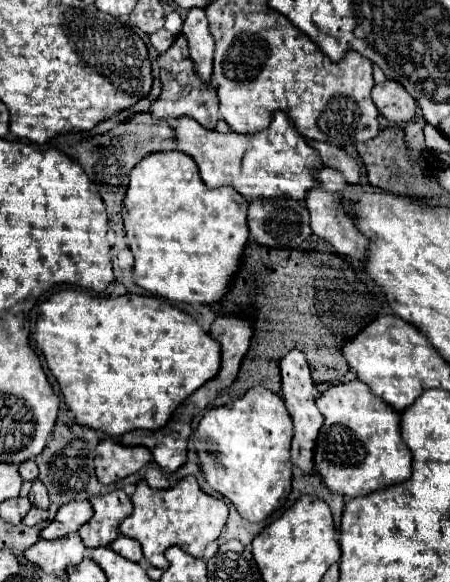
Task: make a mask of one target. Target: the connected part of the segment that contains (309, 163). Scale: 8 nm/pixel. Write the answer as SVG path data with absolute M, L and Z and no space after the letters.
M281 111L273 114L267 129L255 135L243 135L235 131L219 133L215 129L205 129L191 117L179 117L173 131L177 149L195 159L207 189L229 185L237 189L247 201L253 201L255 197L287 197L301 201L307 189L317 185L313 169L321 167L319 155L311 145L307 145L305 137L299 135L287 115Z

